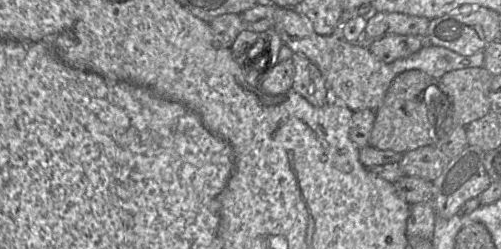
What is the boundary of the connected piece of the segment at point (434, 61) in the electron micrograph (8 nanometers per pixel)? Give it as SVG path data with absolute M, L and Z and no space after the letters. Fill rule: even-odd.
M424 41L423 47L418 52L409 57L395 60L389 64L389 67L396 75L417 69L438 80L447 72L463 68L482 67L483 64L483 50L464 56L445 47L431 45Z

